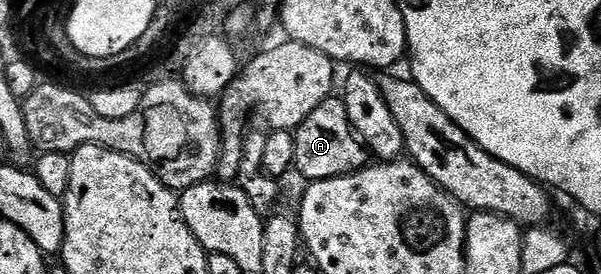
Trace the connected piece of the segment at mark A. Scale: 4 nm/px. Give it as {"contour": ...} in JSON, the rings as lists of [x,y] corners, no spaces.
{"contour":[[[332,95],[305,119],[294,130],[295,134],[295,168],[296,174],[304,177],[304,182],[310,183],[321,179],[337,179],[341,175],[356,173],[366,169],[369,164],[369,150],[363,144],[362,137],[355,132],[349,119],[349,111],[338,96]]]}

